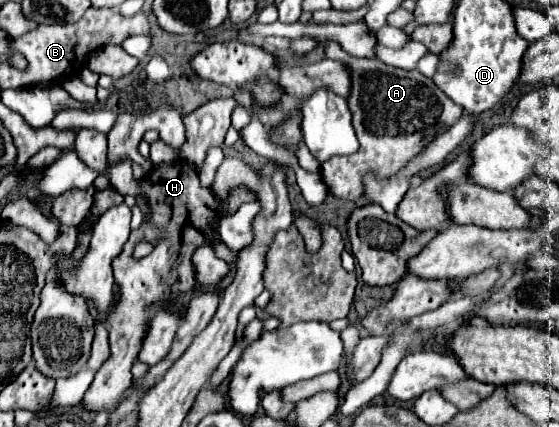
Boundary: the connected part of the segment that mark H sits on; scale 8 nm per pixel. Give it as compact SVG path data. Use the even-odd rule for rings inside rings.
M80 129L74 143L74 153L82 163L98 171L100 175L106 175L110 185L122 193L122 195L146 195L150 207L152 207L152 223L142 223L138 231L132 231L128 243L124 245L124 251L114 259L114 279L120 285L120 299L116 307L108 315L110 323L110 349L112 355L104 363L104 367L96 373L92 385L88 387L84 395L84 409L86 411L114 411L120 403L122 393L132 383L130 367L140 351L140 345L146 335L146 323L150 319L150 305L156 305L160 301L174 301L180 293L186 293L194 287L196 277L192 269L192 251L202 243L212 243L212 225L218 227L218 219L222 213L222 205L212 193L212 189L206 189L200 185L198 175L184 165L182 161L176 161L172 165L160 165L154 167L142 181L134 181L132 169L128 167L128 161L124 163L108 163L108 143L106 135L98 133L94 129ZM216 211L216 213L214 213ZM190 225L190 229L188 229ZM140 241L154 243L154 251L146 255L142 261L132 261L132 251Z

